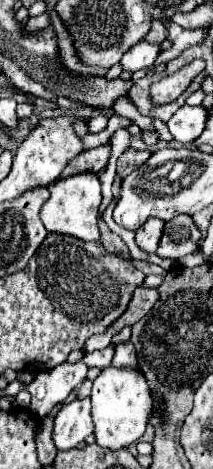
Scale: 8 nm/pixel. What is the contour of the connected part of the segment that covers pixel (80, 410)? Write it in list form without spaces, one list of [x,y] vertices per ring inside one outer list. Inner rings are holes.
[[[73,400],[65,404],[53,422],[53,444],[57,450],[69,450],[93,434],[91,400]]]

